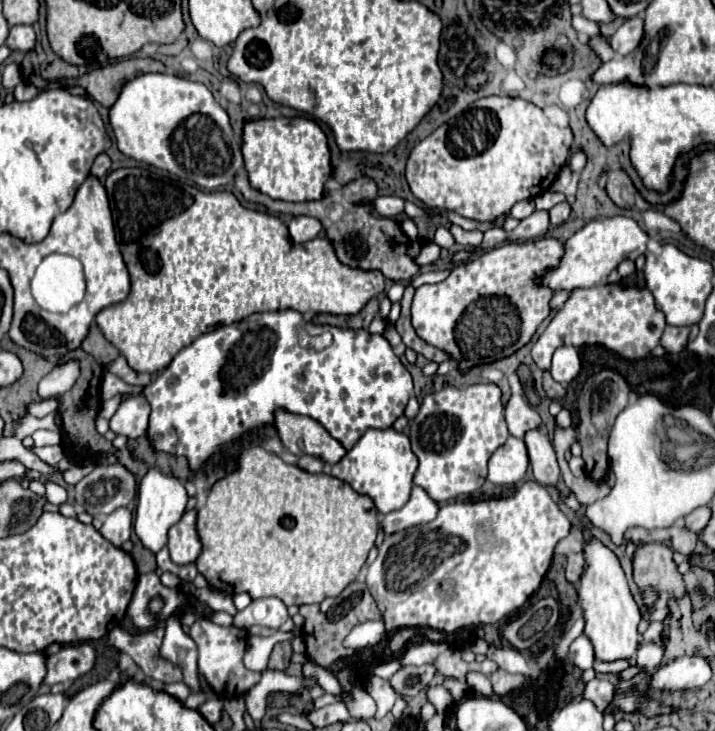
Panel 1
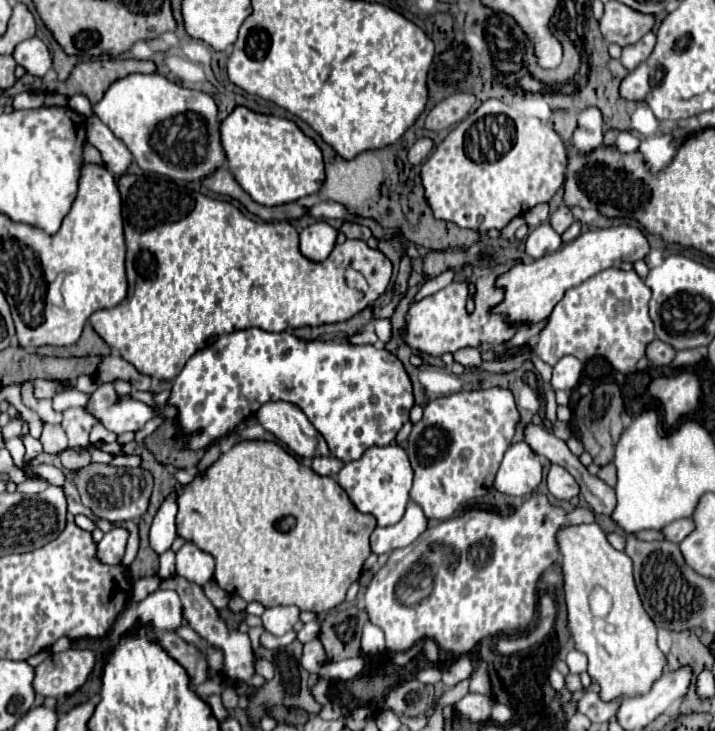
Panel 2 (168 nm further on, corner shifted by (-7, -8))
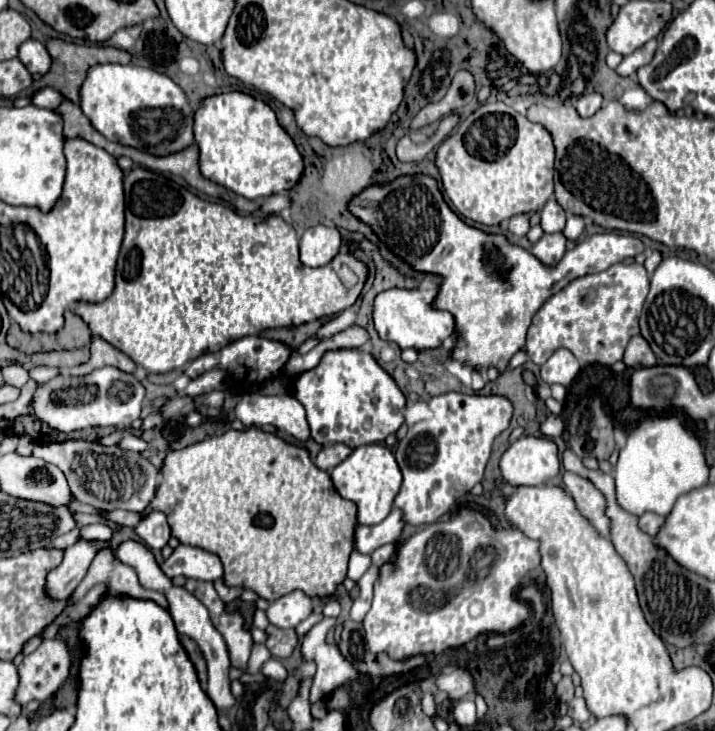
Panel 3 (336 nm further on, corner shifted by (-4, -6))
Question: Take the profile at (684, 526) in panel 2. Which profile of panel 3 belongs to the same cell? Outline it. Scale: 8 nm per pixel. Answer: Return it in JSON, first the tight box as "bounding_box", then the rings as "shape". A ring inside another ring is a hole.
{"bounding_box":[640,513,666,535],"shape":[[[644,513],[644,515],[640,517],[640,529],[646,531],[648,535],[656,535],[656,533],[662,529],[664,521],[666,521],[666,519],[660,517],[660,515],[656,515],[656,513]]]}

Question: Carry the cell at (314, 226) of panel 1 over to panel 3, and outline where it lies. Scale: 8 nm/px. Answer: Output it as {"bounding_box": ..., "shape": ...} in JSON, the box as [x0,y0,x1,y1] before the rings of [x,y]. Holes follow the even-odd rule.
{"bounding_box":[300,227,342,267],"shape":[[[310,227],[300,239],[300,261],[308,267],[326,265],[340,251],[340,245],[342,237],[336,227]]]}

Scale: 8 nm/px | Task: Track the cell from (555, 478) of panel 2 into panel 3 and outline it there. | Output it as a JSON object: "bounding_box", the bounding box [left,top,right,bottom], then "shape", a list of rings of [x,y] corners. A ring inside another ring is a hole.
{"bounding_box":[562,473,608,537],"shape":[[[564,473],[562,477],[564,481],[564,489],[572,495],[576,507],[580,509],[582,515],[586,515],[592,525],[596,527],[596,531],[602,537],[608,537],[608,517],[604,515],[604,497],[602,493],[584,477],[576,475],[576,473]]]}

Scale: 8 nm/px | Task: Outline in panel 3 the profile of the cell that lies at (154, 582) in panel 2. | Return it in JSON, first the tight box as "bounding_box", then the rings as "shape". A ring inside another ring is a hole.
{"bounding_box":[160,545,222,581],"shape":[[[178,545],[172,555],[160,565],[160,569],[170,579],[184,575],[186,579],[216,581],[222,577],[220,557],[190,545]]]}

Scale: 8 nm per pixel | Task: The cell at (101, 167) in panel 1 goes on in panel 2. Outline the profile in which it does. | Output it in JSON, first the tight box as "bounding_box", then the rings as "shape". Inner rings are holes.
{"bounding_box":[83,141,103,165],"shape":[[[85,141],[85,145],[83,145],[83,159],[85,159],[87,163],[101,163],[101,165],[103,165],[101,153],[99,153],[89,141]]]}

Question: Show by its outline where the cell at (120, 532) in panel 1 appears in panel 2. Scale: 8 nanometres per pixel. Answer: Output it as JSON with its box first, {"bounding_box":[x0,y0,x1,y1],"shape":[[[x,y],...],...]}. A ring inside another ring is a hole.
{"bounding_box":[97,527,129,565],"shape":[[[115,527],[113,531],[105,533],[101,545],[97,543],[97,559],[105,565],[119,565],[125,553],[129,531],[125,527]]]}

